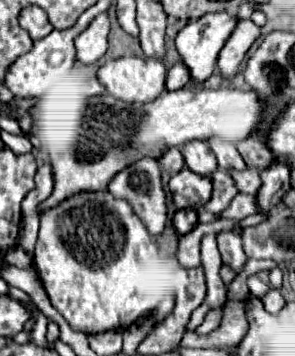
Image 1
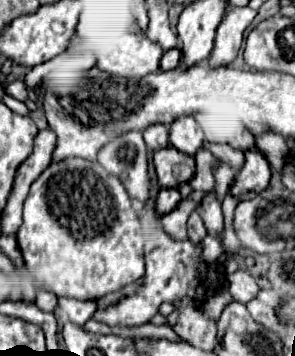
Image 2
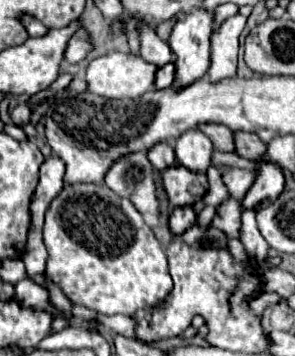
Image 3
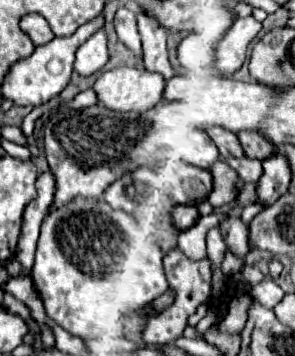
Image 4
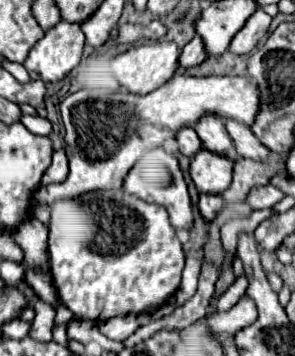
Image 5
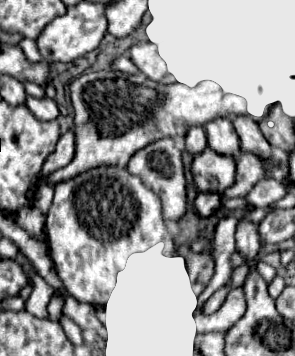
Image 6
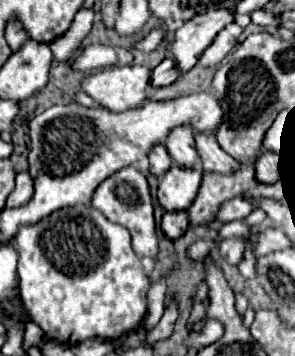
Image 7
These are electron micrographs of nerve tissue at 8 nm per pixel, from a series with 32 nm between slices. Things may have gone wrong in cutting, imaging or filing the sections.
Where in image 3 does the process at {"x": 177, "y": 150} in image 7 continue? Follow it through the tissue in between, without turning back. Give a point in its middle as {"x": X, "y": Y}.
{"x": 193, "y": 149}

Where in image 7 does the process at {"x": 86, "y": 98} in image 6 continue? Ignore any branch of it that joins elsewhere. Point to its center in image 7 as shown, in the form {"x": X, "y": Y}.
{"x": 75, "y": 148}

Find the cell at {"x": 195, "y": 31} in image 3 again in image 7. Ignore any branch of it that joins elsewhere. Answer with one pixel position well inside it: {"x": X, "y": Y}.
{"x": 195, "y": 35}

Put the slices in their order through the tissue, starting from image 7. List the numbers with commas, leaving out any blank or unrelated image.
7, 5, 6, 1, 4, 2, 3

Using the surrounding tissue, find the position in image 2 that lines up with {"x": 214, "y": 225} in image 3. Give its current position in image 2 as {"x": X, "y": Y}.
{"x": 195, "y": 211}

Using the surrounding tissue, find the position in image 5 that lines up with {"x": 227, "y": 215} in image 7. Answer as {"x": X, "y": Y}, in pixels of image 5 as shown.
{"x": 262, "y": 200}

